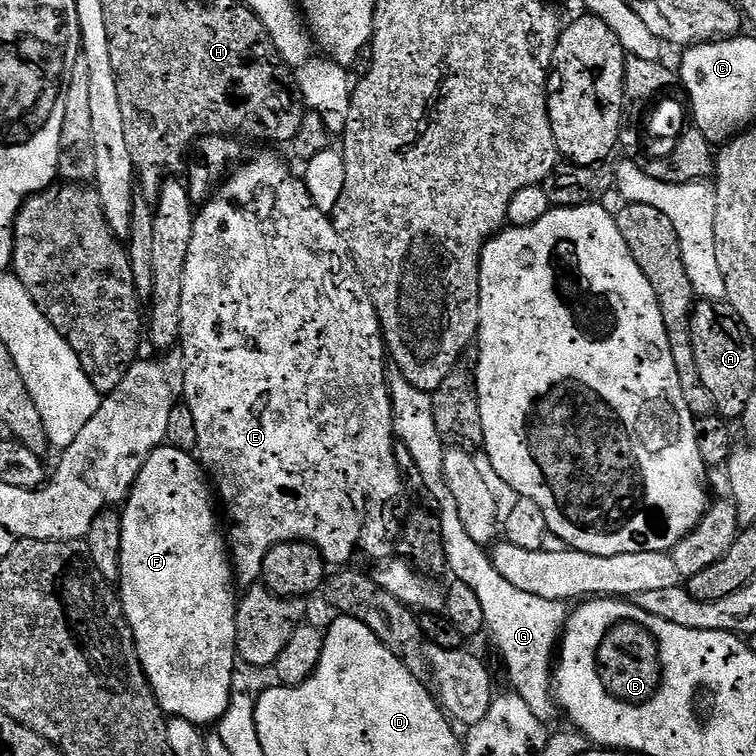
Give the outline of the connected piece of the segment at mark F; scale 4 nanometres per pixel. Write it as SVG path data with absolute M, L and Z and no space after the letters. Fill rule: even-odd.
M161 446L152 451L150 458L146 458L120 512L122 562L118 595L136 643L140 665L165 717L185 720L197 726L215 725L222 718L230 702L232 675L238 670L238 592L235 592L226 536L212 509L212 496L214 500L206 473L193 453Z

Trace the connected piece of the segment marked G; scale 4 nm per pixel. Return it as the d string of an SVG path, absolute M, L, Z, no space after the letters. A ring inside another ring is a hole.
M395 370L388 372L388 393L392 399L392 431L395 439L406 446L406 450L410 450L414 466L418 466L422 474L422 482L426 482L431 503L440 514L447 571L453 572L451 575L455 579L466 582L466 586L474 590L482 606L487 635L492 635L504 659L504 668L512 683L511 691L521 696L536 718L551 722L556 712L558 716L558 705L554 699L554 657L558 652L564 625L568 623L569 605L562 600L526 594L526 590L518 590L518 586L506 582L506 578L494 570L491 555L482 545L474 542L466 526L462 526L462 518L458 518L458 502L454 502L450 486L446 486L446 474L442 470L446 441L438 434L438 426L434 422L432 393L418 390L418 386L410 386L410 382L406 382L406 378L402 378L402 374Z

